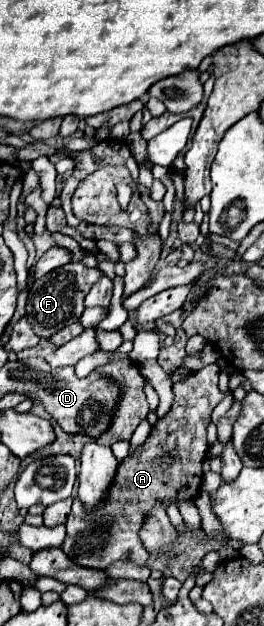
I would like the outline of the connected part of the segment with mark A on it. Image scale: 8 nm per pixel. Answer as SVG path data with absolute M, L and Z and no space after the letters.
M206 365L200 371L194 371L186 379L174 383L172 391L174 403L168 415L158 419L146 441L118 463L116 475L104 495L102 507L94 507L88 511L84 503L74 497L72 513L66 521L68 533L62 543L64 553L74 563L94 569L106 569L116 561L146 565L150 553L144 549L138 533L156 503L162 503L162 507L166 509L170 503L180 505L184 501L194 501L200 493L202 461L208 451L206 427L210 423L210 413L226 395L232 395L232 391L222 393L218 389L216 365Z

